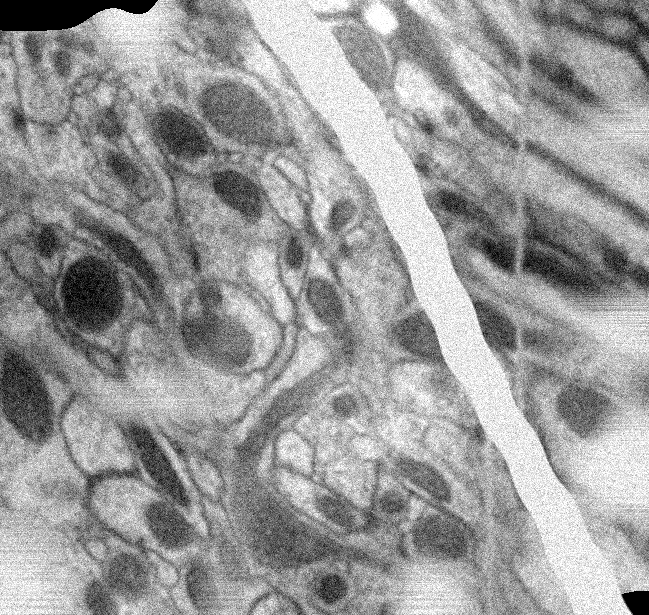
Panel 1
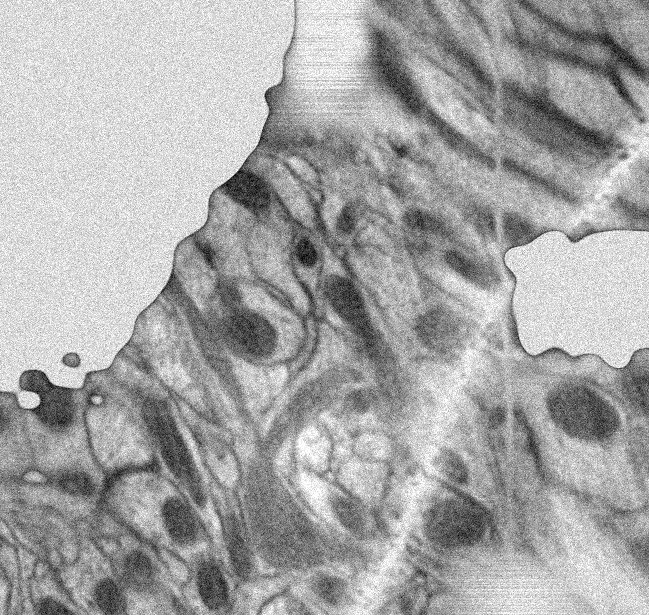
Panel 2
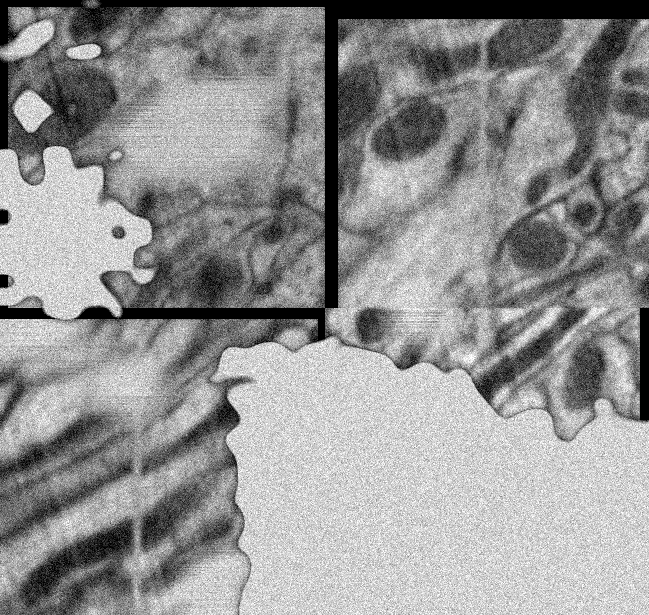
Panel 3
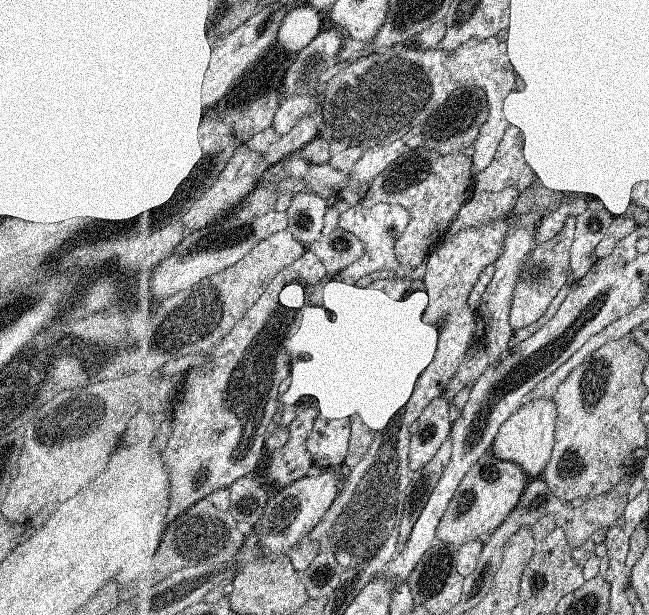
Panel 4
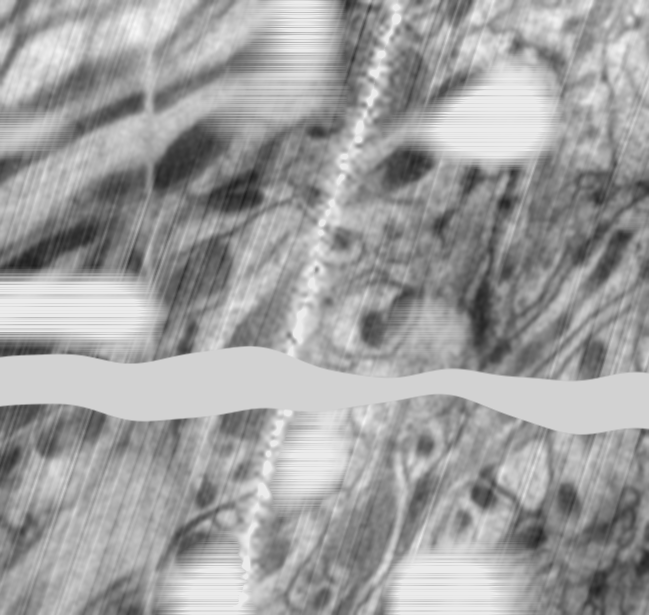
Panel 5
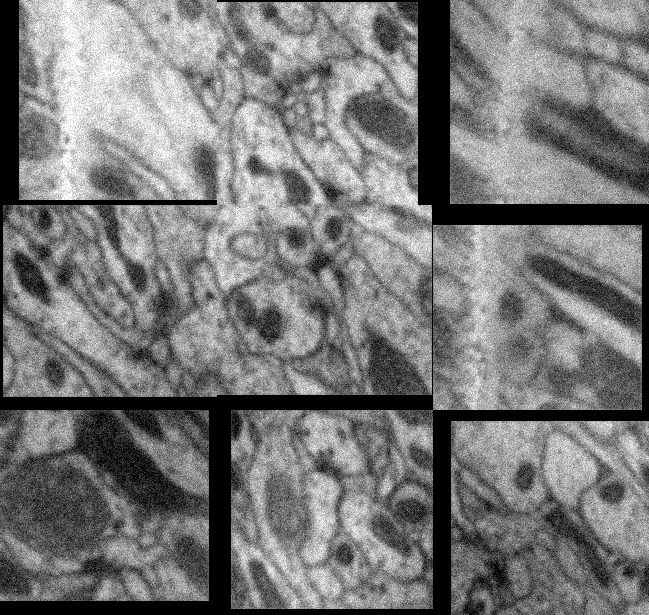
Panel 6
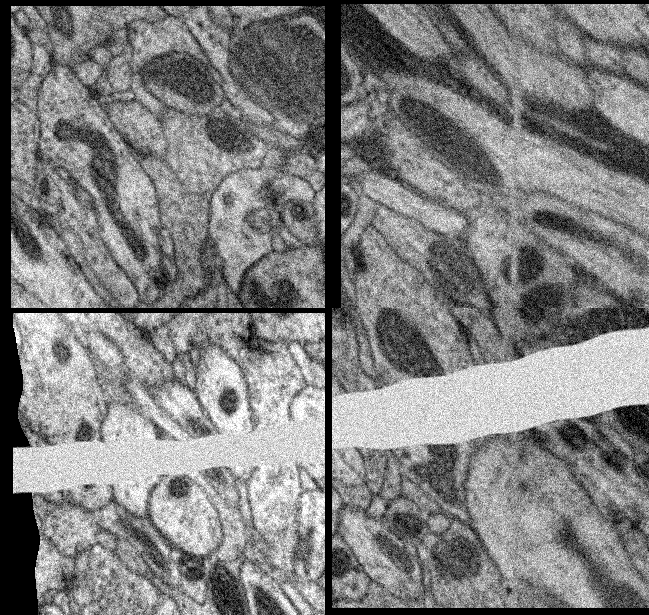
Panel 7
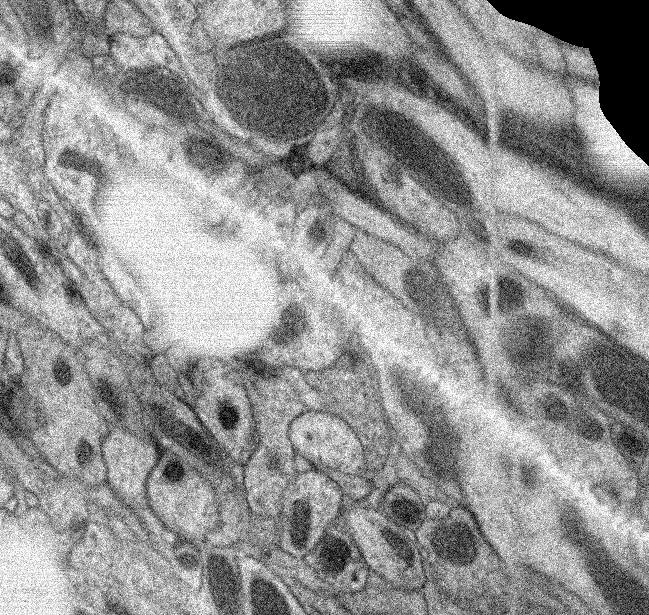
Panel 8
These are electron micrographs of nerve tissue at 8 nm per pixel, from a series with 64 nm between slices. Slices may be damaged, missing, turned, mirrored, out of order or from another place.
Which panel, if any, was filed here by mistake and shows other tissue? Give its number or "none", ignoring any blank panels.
none

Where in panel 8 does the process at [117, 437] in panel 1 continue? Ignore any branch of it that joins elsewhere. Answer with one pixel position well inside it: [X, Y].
[129, 459]

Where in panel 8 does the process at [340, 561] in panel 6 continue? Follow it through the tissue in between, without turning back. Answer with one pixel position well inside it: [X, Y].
[338, 560]

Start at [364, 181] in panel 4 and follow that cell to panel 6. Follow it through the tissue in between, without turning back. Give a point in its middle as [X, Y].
[37, 562]

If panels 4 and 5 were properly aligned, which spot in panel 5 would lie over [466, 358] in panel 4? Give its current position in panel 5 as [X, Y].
[463, 356]

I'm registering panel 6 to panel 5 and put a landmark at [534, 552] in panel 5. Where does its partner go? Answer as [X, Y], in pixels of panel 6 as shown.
[559, 539]

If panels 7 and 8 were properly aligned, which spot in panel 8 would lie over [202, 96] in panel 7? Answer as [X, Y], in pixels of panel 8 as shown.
[186, 116]

